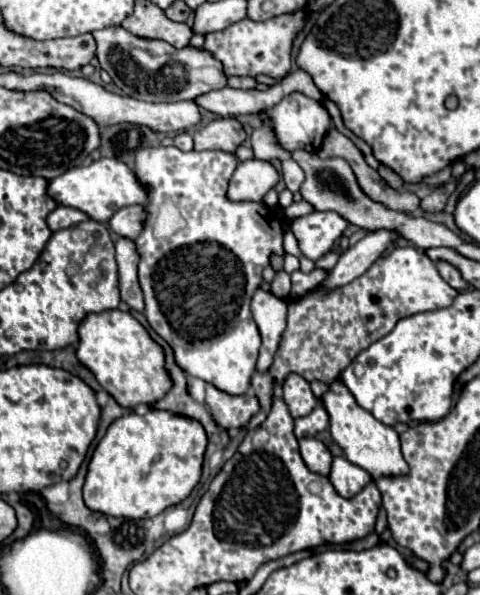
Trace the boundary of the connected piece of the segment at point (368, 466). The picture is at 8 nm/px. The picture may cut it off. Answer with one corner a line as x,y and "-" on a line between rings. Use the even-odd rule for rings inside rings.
342,381
330,385
330,391
324,395
324,407
330,415
330,435
342,447
350,463
368,471
374,481
380,477
408,475
408,463
400,453
398,433
392,427
376,421
368,411
364,411

